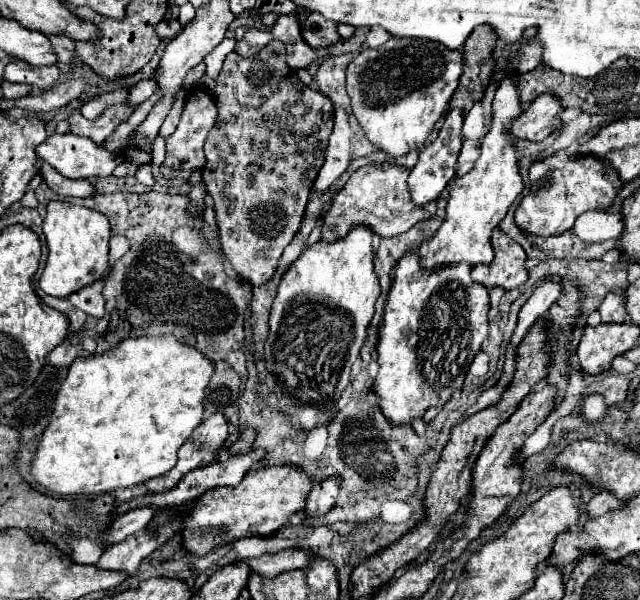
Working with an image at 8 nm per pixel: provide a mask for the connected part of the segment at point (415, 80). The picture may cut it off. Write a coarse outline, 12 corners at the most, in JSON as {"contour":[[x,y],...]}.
{"contour":[[393,37],[347,67],[351,109],[391,157],[423,147],[463,51]]}

